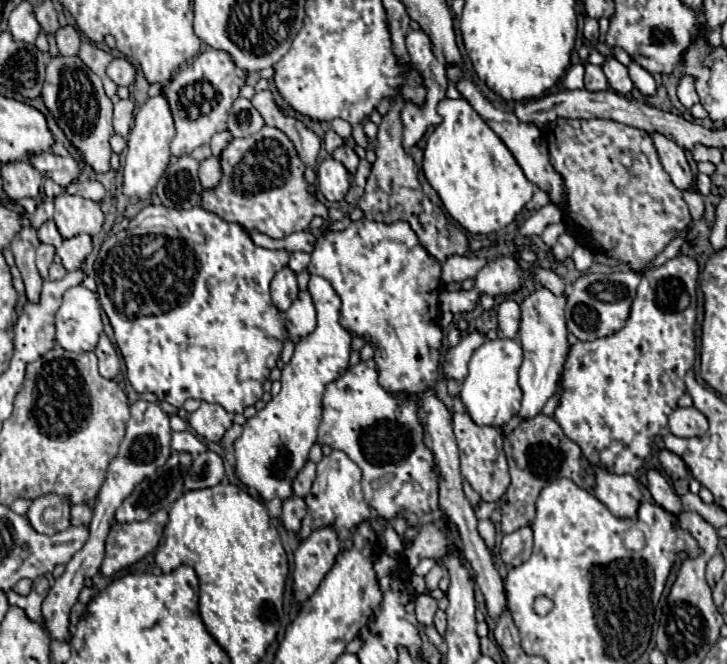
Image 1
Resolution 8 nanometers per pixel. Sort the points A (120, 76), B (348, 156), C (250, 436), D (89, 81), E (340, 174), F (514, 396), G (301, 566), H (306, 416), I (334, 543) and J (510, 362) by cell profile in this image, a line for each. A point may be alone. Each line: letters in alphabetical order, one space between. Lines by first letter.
A
B
C H
D
E
F J
G I

